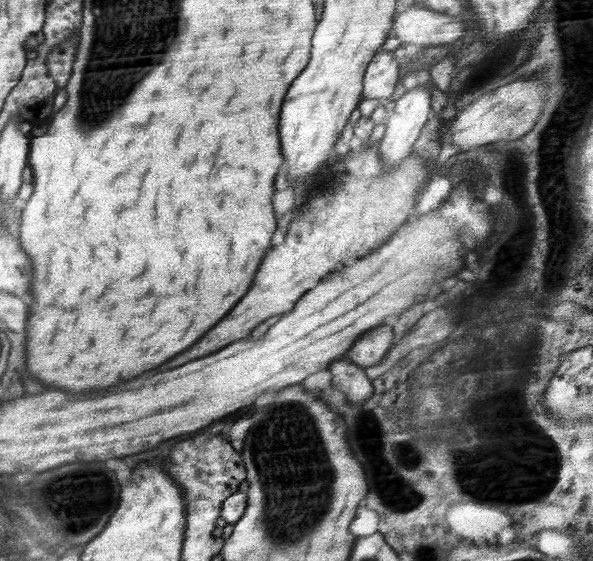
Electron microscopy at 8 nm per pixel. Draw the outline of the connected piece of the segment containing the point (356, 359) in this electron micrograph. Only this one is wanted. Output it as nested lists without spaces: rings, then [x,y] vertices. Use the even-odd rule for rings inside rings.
[[[380,325],[366,331],[352,345],[346,359],[362,368],[380,363],[394,342],[393,326]]]

